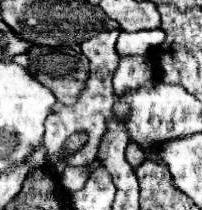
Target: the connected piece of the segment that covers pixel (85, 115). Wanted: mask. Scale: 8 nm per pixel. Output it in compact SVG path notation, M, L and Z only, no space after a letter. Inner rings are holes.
M109 30L109 32L99 32L97 36L85 40L81 44L81 50L83 54L89 58L91 62L91 74L89 74L89 84L85 86L85 92L79 96L77 104L73 106L61 106L57 112L53 112L53 116L45 122L45 138L43 138L43 146L47 150L47 158L49 160L63 160L67 166L85 166L89 162L95 160L97 152L99 152L99 144L101 144L101 138L105 136L105 128L109 124L109 120L113 118L113 106L117 102L117 96L115 96L115 90L113 90L113 72L117 70L119 66L119 54L117 54L117 36L119 36L119 30ZM79 132L85 132L87 136L87 142L67 154L65 152L65 142L73 136L73 134L79 134Z

